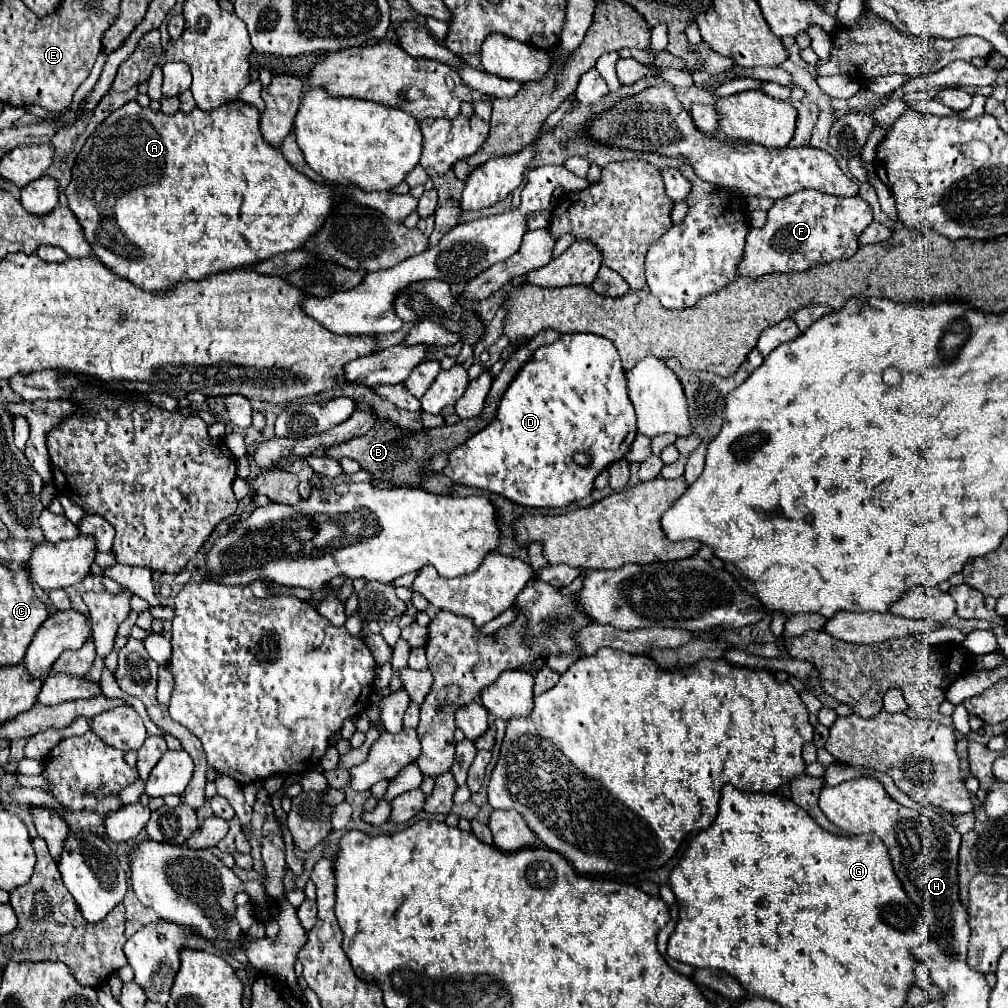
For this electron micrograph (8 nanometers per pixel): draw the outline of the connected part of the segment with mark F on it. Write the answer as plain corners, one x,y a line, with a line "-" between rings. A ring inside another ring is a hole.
800,190
790,198
776,200
768,210
768,222
764,228
750,228
746,238
744,260
740,262
740,274
758,278
772,272
804,272
820,264
828,264
836,258
850,258
858,250
858,238
864,228
872,222
872,208
858,196
854,198
834,198
816,190

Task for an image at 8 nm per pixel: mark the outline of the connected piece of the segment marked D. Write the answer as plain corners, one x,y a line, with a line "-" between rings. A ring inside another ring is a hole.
562,334
558,342
540,346
518,370
500,400
496,418
448,454
448,466
444,466
442,474
454,484
496,492
522,506
558,508
586,498
592,492
594,478
608,464
626,456
636,434
636,414
628,398
626,372
620,364
616,346
608,338
596,334
-
576,452
588,454
590,464
578,466
572,460

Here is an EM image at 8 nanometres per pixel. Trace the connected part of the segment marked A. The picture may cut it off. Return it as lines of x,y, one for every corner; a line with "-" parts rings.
136,100
124,104
122,108
112,112
82,146
82,150
74,162
74,168
72,168
72,182
66,188
66,198
68,198
68,208
74,212
78,224
82,226
84,238
86,238
86,242
90,242
90,248
96,254
96,258
108,270
130,280
134,286
138,286
146,292
158,292
158,294
166,294
166,292
174,290
176,284
182,284
182,282
200,282
212,274
232,272
238,268
254,266
254,264
274,258
278,254
300,250
314,234
318,234
318,230
322,230
322,222
326,222
326,218
330,216
330,210
334,210
338,206
338,202
378,210
384,216
388,216
392,222
398,222
398,224
404,222
404,218
416,208
416,202
418,202
410,194
398,196
392,192
364,192
364,190
358,190
358,186
350,186
350,184
348,186
338,186
338,184
328,184
328,182
318,184
318,182
306,178
304,174
294,170
286,162
286,158
282,158
280,148
264,142
262,132
260,132
260,110
244,104
242,100
222,104
210,112
194,108
190,114
176,112
174,116
166,116
162,112
152,112
150,108
142,108

